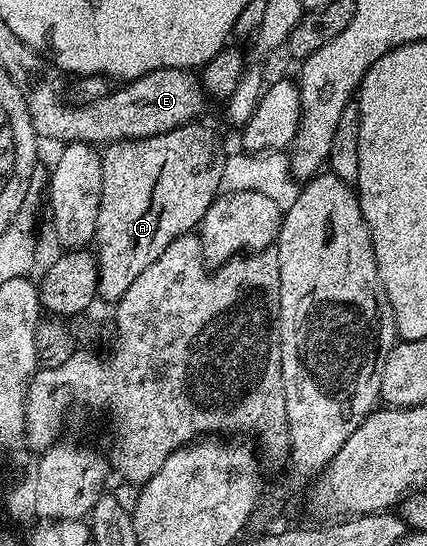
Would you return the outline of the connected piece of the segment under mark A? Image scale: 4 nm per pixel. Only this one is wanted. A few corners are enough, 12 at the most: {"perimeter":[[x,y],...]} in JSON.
{"perimeter":[[202,123],[101,153],[97,296],[192,233],[227,156]]}

